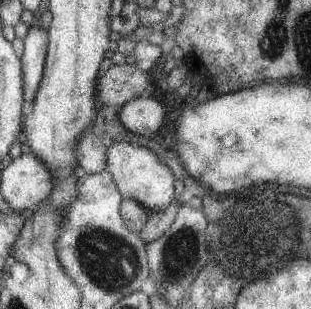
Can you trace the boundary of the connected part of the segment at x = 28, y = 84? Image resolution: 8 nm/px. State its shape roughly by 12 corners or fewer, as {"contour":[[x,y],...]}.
{"contour":[[34,16],[20,55],[22,118],[43,77],[47,31]]}

